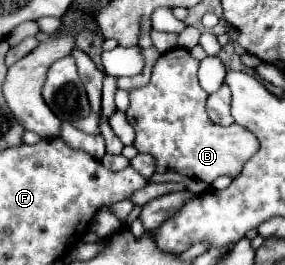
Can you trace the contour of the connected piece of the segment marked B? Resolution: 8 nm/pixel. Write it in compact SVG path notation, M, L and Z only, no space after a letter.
M174 48L158 58L146 86L130 90L126 118L136 132L134 146L156 158L156 172L174 170L188 178L212 184L218 176L236 178L258 150L256 136L244 126L218 126L206 114L208 94L198 84L198 60L186 48Z

